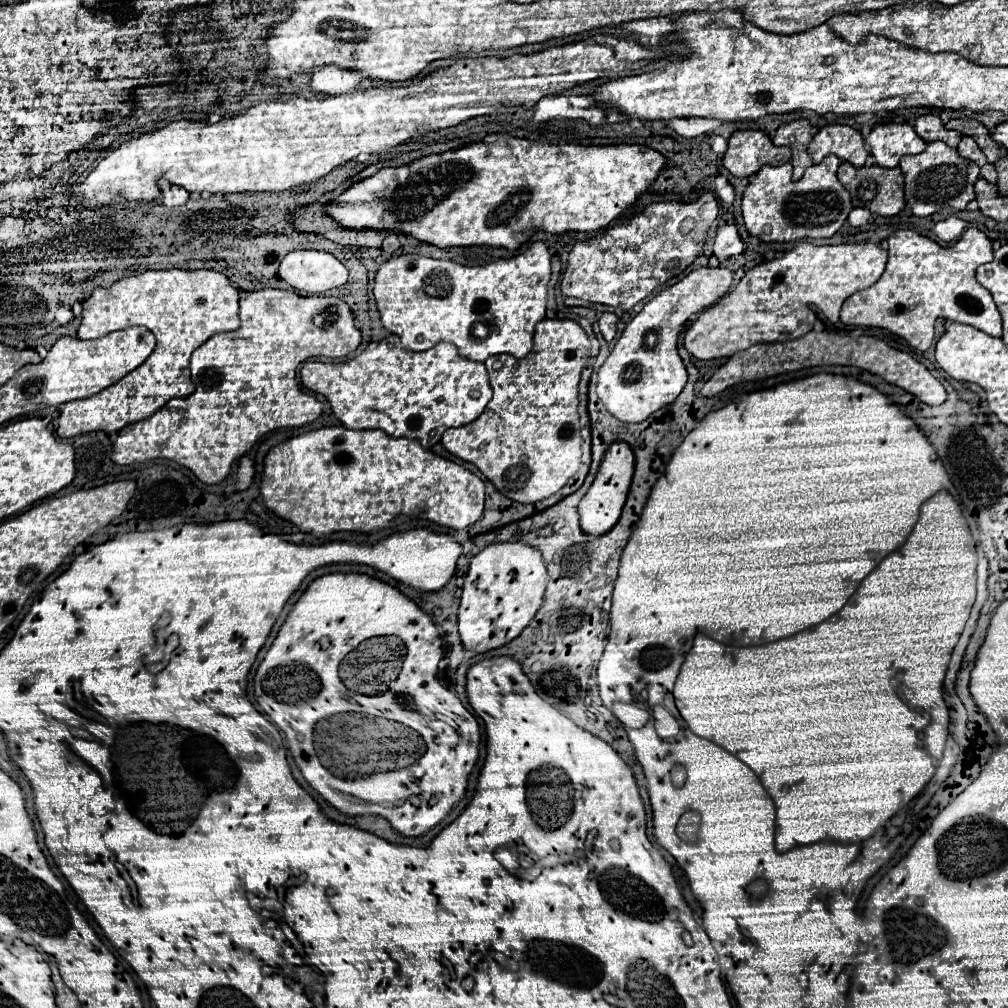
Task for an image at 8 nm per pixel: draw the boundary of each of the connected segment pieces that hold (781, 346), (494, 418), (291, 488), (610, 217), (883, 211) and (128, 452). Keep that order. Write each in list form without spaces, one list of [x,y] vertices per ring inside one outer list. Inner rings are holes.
[[[808,332],[802,338],[796,340],[788,340],[788,342],[772,342],[772,344],[756,344],[750,346],[748,350],[742,350],[738,354],[734,354],[732,358],[728,358],[728,362],[724,366],[720,366],[714,376],[702,386],[700,394],[702,396],[716,396],[722,390],[738,384],[738,382],[748,382],[748,380],[756,380],[756,364],[758,364],[758,380],[762,378],[770,378],[776,374],[784,374],[784,372],[794,372],[794,370],[802,370],[802,368],[812,368],[812,366],[824,366],[824,364],[844,364],[844,366],[858,366],[862,370],[868,370],[872,374],[882,376],[886,382],[904,388],[906,392],[914,394],[920,402],[930,404],[930,406],[938,406],[946,400],[946,390],[944,386],[928,372],[928,368],[914,360],[910,354],[894,350],[892,346],[888,346],[884,340],[876,338],[876,336],[858,336],[858,338],[850,338],[850,336],[838,336],[838,334],[828,334],[828,332]]]
[[[550,320],[538,322],[534,332],[534,348],[524,358],[498,354],[488,358],[486,370],[492,386],[492,400],[486,410],[470,424],[448,428],[442,436],[442,444],[454,456],[472,462],[480,472],[508,498],[530,504],[556,494],[570,476],[580,468],[582,436],[578,416],[578,382],[582,374],[582,344],[590,344],[582,326],[574,320]]]
[[[326,426],[326,428],[320,428],[320,430],[312,430],[312,432],[304,432],[300,436],[294,436],[278,446],[274,446],[268,454],[266,454],[266,460],[264,460],[264,476],[262,476],[262,484],[260,484],[260,492],[262,492],[262,498],[266,502],[266,506],[276,512],[280,518],[284,520],[290,520],[292,524],[296,524],[302,532],[310,532],[310,534],[316,534],[316,536],[324,536],[324,534],[332,534],[332,532],[338,532],[338,530],[350,530],[350,532],[376,532],[376,530],[382,530],[388,526],[388,522],[392,518],[396,518],[398,514],[426,514],[428,520],[436,522],[436,524],[442,524],[442,526],[448,526],[448,528],[456,528],[456,530],[462,530],[466,526],[472,526],[476,520],[480,520],[482,516],[482,510],[484,510],[484,482],[474,474],[470,472],[468,468],[452,462],[452,460],[446,460],[430,450],[424,450],[420,446],[418,440],[408,440],[408,438],[392,438],[388,436],[386,432],[382,430],[348,430],[346,426]],[[290,494],[298,494],[300,500],[296,502],[290,502]]]
[[[490,134],[484,138],[484,142],[474,142],[468,144],[460,150],[444,152],[444,154],[430,154],[422,160],[416,160],[408,166],[400,168],[382,168],[378,170],[372,178],[366,178],[354,186],[350,186],[346,192],[342,192],[332,204],[326,206],[326,212],[340,222],[346,228],[374,228],[374,230],[400,230],[404,234],[412,234],[414,238],[440,246],[440,248],[450,248],[450,246],[492,246],[492,248],[506,248],[506,250],[516,250],[522,242],[528,238],[526,232],[536,232],[544,230],[550,234],[562,234],[562,232],[598,232],[602,228],[608,228],[612,222],[622,218],[624,214],[630,212],[630,208],[636,204],[636,200],[650,188],[650,184],[658,178],[658,174],[666,168],[666,158],[652,150],[652,148],[639,146],[636,144],[610,144],[610,145],[582,145],[572,141],[557,139],[553,141],[529,141],[524,138],[512,138],[508,134]]]
[[[842,162],[838,168],[840,184],[850,192],[852,204],[870,210],[878,216],[894,216],[904,208],[904,174],[898,168],[882,168],[882,166],[862,166],[856,168],[850,162]]]
[[[264,288],[248,292],[240,298],[240,320],[242,326],[238,330],[216,334],[192,352],[190,372],[196,386],[194,394],[184,400],[170,400],[150,418],[128,424],[118,432],[112,462],[134,464],[154,458],[168,458],[190,468],[204,484],[218,484],[228,476],[230,466],[240,460],[260,436],[278,428],[298,428],[314,422],[320,416],[322,404],[314,396],[302,392],[296,372],[300,362],[310,358],[344,358],[358,348],[360,330],[354,324],[348,304],[332,296],[304,298],[290,290]],[[324,312],[326,324],[316,324],[316,318]]]

